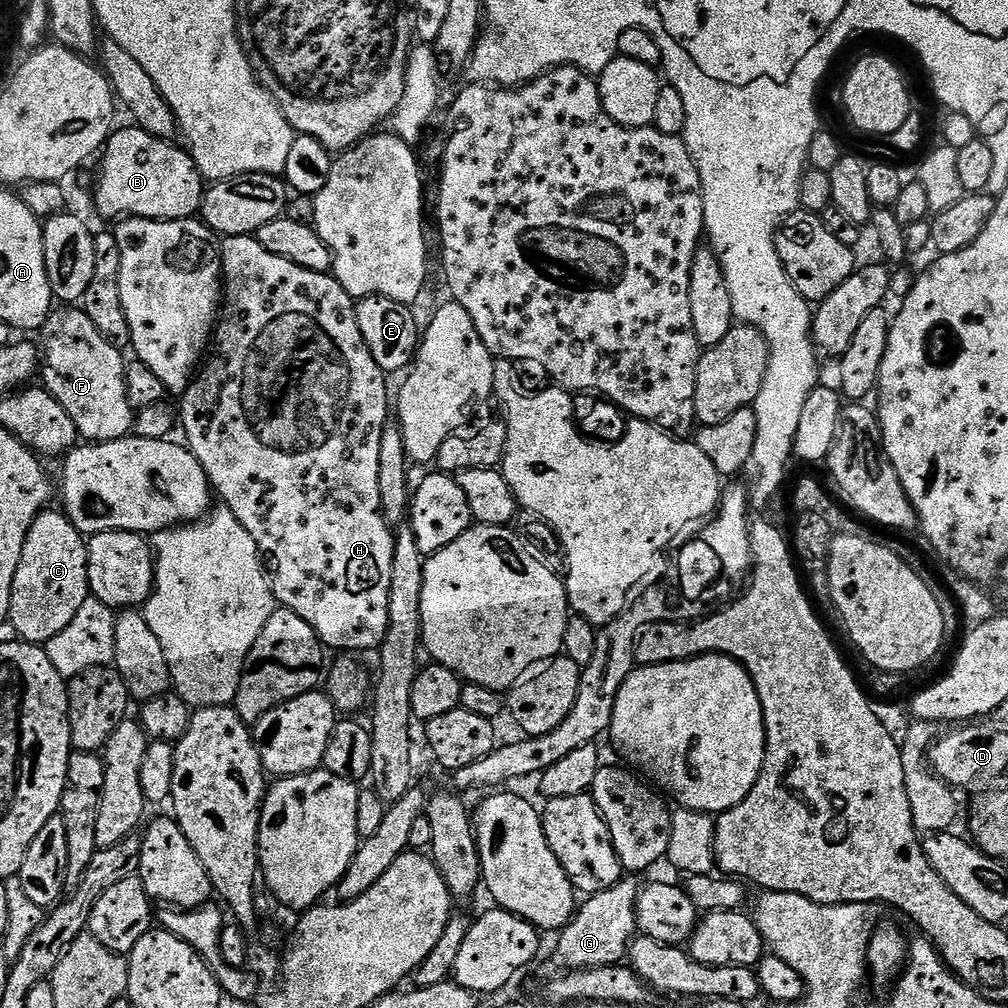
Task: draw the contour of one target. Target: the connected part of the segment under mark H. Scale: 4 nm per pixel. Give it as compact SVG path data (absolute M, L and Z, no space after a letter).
M255 235L227 237L227 239L219 245L219 250L220 266L222 269L222 307L218 312L218 323L214 329L214 339L211 341L210 351L207 353L206 359L202 364L203 371L193 379L192 385L190 385L179 397L178 420L182 428L184 424L185 438L183 437L183 439L186 441L187 448L194 454L194 458L198 458L202 470L206 470L208 482L212 486L213 493L215 493L219 499L220 496L224 499L221 500L223 507L228 508L234 514L234 518L238 518L238 522L242 522L242 526L246 526L246 534L250 534L250 538L254 538L254 542L260 548L261 553L267 557L266 564L270 569L272 593L276 595L277 605L294 610L294 614L298 614L298 618L303 618L304 621L310 622L310 626L314 626L314 634L318 634L318 638L325 649L332 650L332 648L340 648L336 650L343 650L348 654L361 654L360 652L366 651L367 648L372 648L372 650L379 649L380 643L384 640L384 635L388 629L390 570L394 566L394 546L396 545L393 529L386 522L384 511L382 510L382 498L378 494L378 446L382 446L382 434L385 428L389 427L390 424L390 392L388 396L388 384L386 382L386 380L388 380L387 373L382 371L378 366L378 362L374 362L374 354L370 354L370 350L362 338L362 330L358 330L358 318L356 317L356 304L354 303L354 298L338 281L336 281L335 275L326 272L306 270L302 266L298 266L286 258L278 258L274 254L270 254L266 250L266 246L259 244L259 242L256 241Z

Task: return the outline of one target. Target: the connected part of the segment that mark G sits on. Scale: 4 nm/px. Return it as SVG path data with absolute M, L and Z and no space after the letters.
M621 878L610 890L593 892L579 905L576 915L565 928L560 929L556 940L556 953L552 960L560 970L587 970L620 964L627 957L632 941L638 935L636 903L640 897L641 881Z

